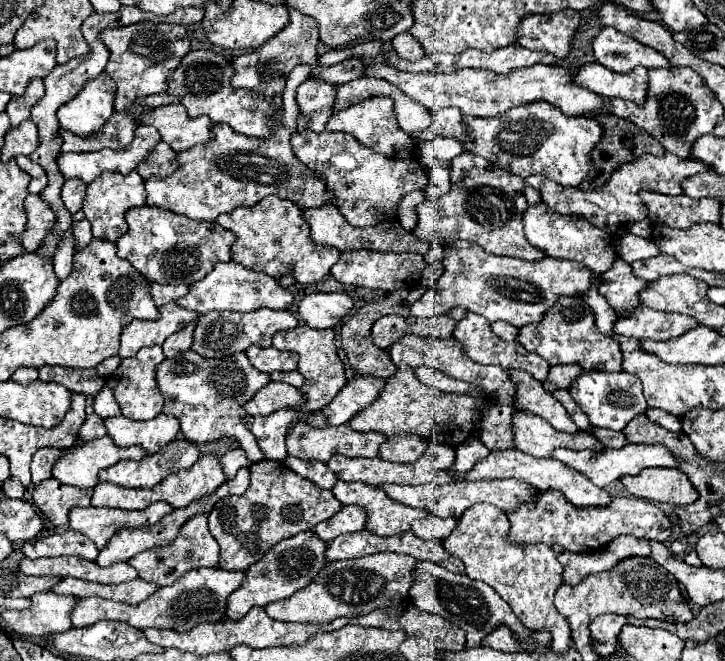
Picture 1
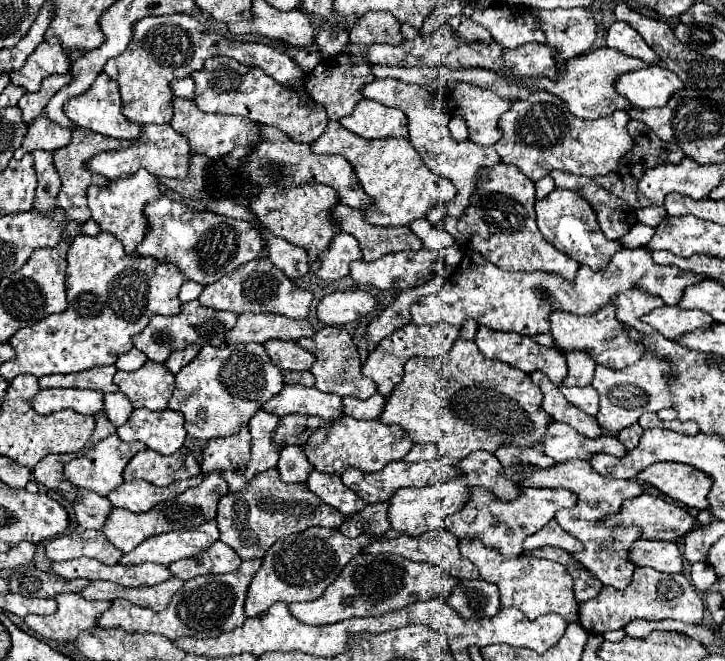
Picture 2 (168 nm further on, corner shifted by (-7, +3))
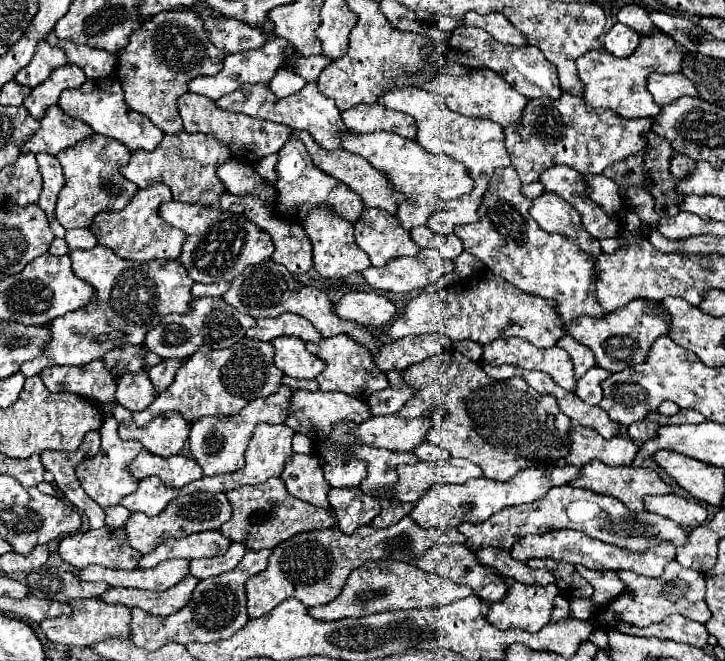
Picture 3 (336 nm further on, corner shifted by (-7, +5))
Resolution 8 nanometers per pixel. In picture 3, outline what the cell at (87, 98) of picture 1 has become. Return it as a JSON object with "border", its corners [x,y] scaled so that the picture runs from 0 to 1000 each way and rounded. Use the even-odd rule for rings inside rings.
{"border":[[[145,116],[145,120],[126,120],[117,123],[114,132],[103,132],[103,135],[92,135],[87,138],[87,144],[81,147],[79,156],[95,177],[109,180],[114,186],[120,186],[131,201],[156,207],[167,216],[172,216],[181,228],[186,225],[200,225],[200,228],[211,228],[219,213],[225,210],[225,198],[217,195],[200,174],[192,174],[186,168],[181,168],[172,153],[170,153],[170,138],[164,123],[159,123],[156,116]]]}

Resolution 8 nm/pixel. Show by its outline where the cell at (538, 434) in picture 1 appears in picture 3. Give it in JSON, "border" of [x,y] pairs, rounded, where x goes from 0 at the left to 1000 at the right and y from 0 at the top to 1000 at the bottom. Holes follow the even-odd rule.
{"border":[[[801,643],[788,646],[785,661],[788,682],[779,694],[793,707],[801,707],[804,700],[812,700],[818,694],[826,694],[834,703],[870,703],[881,682],[881,673],[876,673],[870,664],[832,664],[818,649]]]}

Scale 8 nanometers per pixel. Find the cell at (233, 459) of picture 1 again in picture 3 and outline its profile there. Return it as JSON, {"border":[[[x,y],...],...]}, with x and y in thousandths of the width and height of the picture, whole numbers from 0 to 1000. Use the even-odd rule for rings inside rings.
{"border":[[[272,743],[263,749],[247,749],[247,755],[239,755],[225,779],[197,779],[197,776],[181,776],[181,785],[175,788],[175,797],[170,797],[178,825],[186,834],[206,837],[211,834],[222,818],[236,812],[255,812],[286,800],[302,800],[313,785],[319,782],[319,764],[310,752],[310,746],[288,746],[288,743]]]}

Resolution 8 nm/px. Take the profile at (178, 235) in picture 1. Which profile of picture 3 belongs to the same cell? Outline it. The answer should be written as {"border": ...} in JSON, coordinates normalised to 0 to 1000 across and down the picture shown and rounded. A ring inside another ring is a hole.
{"border":[[[233,304],[219,310],[219,325],[233,340],[255,349],[258,362],[247,386],[247,395],[258,404],[261,416],[272,428],[297,428],[302,422],[324,422],[341,401],[360,398],[371,392],[377,383],[374,359],[332,325],[294,316],[294,313],[286,316],[263,307],[247,307],[247,304]]]}

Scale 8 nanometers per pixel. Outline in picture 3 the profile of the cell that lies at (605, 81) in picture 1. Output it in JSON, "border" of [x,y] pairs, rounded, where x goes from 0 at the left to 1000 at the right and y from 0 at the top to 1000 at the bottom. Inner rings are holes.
{"border":[[[898,110],[892,120],[892,135],[901,144],[901,153],[912,162],[920,156],[928,156],[937,147],[961,144],[961,135],[942,110],[931,110],[931,113]]]}

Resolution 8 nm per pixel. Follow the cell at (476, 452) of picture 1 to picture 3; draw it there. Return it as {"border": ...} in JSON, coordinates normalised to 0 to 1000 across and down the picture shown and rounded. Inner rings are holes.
{"border":[[[774,697],[766,707],[724,707],[721,713],[713,713],[713,719],[702,728],[680,728],[680,725],[650,725],[650,731],[606,732],[594,737],[583,755],[578,755],[567,773],[567,785],[575,788],[578,797],[594,800],[594,797],[628,797],[633,788],[650,788],[650,791],[663,791],[674,785],[680,776],[691,773],[699,764],[724,764],[746,755],[760,737],[779,734],[788,725],[799,719],[799,710]]]}

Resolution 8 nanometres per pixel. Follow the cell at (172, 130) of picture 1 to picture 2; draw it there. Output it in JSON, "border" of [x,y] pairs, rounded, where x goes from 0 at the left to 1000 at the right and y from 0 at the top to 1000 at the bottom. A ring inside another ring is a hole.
{"border":[[[241,147],[239,150],[239,183],[236,183],[236,192],[255,204],[261,213],[263,213],[263,228],[266,231],[274,231],[274,234],[283,234],[288,241],[302,241],[313,231],[319,231],[327,219],[335,219],[335,222],[349,222],[360,213],[360,204],[357,204],[357,192],[352,183],[341,180],[341,177],[324,177],[324,174],[297,174],[297,171],[280,171],[272,165],[272,159],[261,150],[250,150],[250,147]]]}

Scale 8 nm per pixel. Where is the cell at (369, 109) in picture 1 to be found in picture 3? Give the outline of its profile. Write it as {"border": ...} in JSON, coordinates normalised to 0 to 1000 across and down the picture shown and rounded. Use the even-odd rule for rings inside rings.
{"border":[[[498,156],[495,162],[473,168],[470,177],[473,177],[476,192],[487,201],[542,198],[542,201],[548,201],[553,207],[564,207],[564,210],[570,210],[575,201],[570,177],[534,165],[526,156],[514,156],[514,159]]]}

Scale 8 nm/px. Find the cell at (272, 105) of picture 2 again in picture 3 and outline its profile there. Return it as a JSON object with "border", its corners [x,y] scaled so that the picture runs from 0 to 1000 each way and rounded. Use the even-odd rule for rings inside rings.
{"border":[[[338,126],[327,138],[308,144],[308,150],[299,150],[297,159],[302,165],[313,165],[321,171],[335,171],[343,177],[357,177],[357,180],[390,186],[390,189],[399,189],[401,195],[423,195],[429,201],[429,207],[434,210],[434,216],[440,216],[446,225],[468,225],[468,198],[476,198],[470,177],[465,180],[462,156],[457,150],[451,150],[448,144],[443,144],[434,126],[423,126],[415,138],[410,138],[407,144],[390,147],[390,150],[382,150],[371,138],[371,129]]]}

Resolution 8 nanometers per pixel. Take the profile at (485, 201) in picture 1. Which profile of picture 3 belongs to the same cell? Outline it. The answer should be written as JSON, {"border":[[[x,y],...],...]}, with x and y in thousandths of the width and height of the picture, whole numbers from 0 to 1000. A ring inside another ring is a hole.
{"border":[[[688,253],[674,274],[674,286],[661,310],[661,334],[647,340],[630,340],[628,356],[639,365],[641,377],[663,392],[672,407],[697,425],[708,428],[724,443],[741,449],[757,449],[771,458],[777,492],[788,489],[793,480],[834,477],[821,452],[821,392],[807,380],[799,380],[793,368],[774,356],[752,352],[743,346],[738,331],[730,325],[732,301],[719,292],[719,274],[710,253]]]}

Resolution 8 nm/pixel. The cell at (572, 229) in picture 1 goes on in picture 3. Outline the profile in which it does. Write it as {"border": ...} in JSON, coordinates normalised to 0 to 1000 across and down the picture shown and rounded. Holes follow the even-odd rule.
{"border":[[[760,289],[749,292],[746,298],[735,304],[735,313],[730,322],[749,349],[771,352],[788,365],[796,365],[799,377],[804,377],[815,389],[823,392],[832,383],[829,368],[823,362],[815,362],[815,356],[804,349],[804,340],[801,340],[801,331],[793,313],[782,307],[779,301],[771,301],[771,295]]]}

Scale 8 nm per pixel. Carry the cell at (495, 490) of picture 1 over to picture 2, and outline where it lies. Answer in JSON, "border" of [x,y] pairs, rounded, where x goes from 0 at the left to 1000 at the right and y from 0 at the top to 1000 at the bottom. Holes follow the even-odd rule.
{"border":[[[727,737],[719,740],[719,752],[713,752],[705,761],[694,761],[694,758],[683,758],[683,752],[677,752],[677,746],[655,746],[655,752],[650,752],[650,758],[641,764],[641,770],[636,776],[628,776],[625,782],[617,782],[614,788],[614,800],[633,812],[633,815],[658,815],[666,825],[672,825],[674,831],[688,834],[694,843],[713,843],[716,837],[721,837],[721,818],[741,806],[746,797],[752,797],[771,770],[779,767],[793,767],[796,752],[793,746],[782,743],[782,740],[738,740],[738,737]]]}

